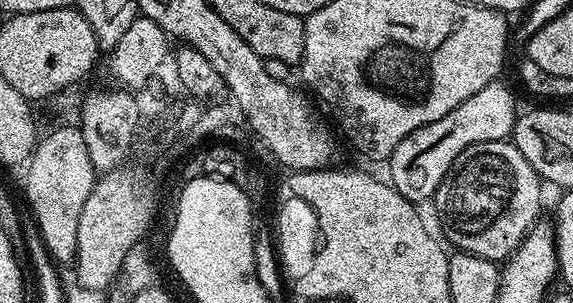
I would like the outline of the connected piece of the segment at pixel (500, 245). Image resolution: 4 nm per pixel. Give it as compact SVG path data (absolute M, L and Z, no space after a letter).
M514 141L473 144L462 150L457 160L453 160L449 172L439 186L439 191L435 193L433 205L439 213L439 222L443 225L442 237L448 243L451 241L456 251L464 250L490 262L502 263L519 247L521 240L530 232L532 226L540 221L539 205L543 202L542 188L544 189L539 175L531 167L529 160L521 156Z

